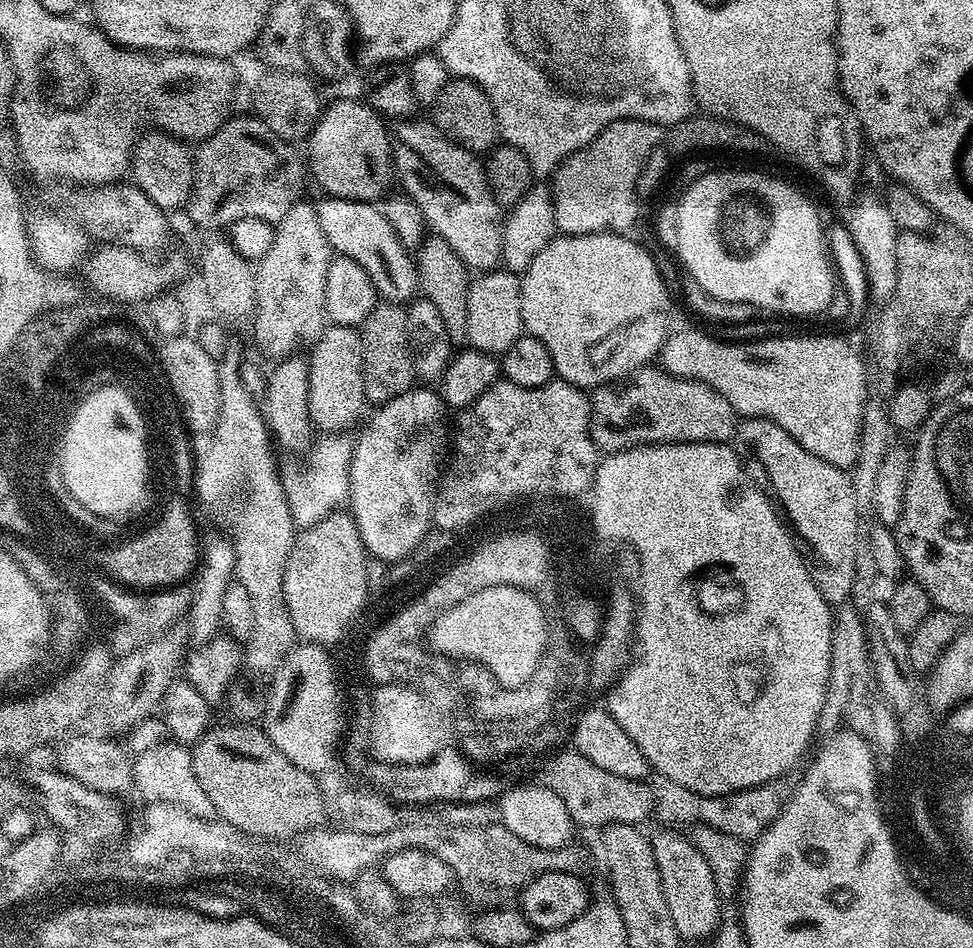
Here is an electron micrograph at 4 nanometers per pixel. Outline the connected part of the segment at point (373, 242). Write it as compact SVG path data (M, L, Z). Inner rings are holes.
M325 195L323 199L320 205L315 205L314 211L318 226L322 228L322 234L333 253L358 262L369 275L381 299L399 304L409 301L418 288L415 263L379 207L369 201L348 200L337 196Z

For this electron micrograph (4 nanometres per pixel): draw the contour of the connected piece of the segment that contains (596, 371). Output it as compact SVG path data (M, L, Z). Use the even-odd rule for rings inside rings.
M614 232L557 235L518 280L518 296L525 301L524 332L538 338L550 350L555 375L581 390L595 390L601 384L622 380L636 369L651 365L670 335L668 288L660 277L660 268L642 245L628 238Z

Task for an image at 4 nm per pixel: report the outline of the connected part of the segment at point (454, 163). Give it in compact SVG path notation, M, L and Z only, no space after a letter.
M400 118L396 125L390 128L390 143L392 145L392 162L395 175L400 176L400 184L408 199L413 200L422 210L425 225L435 235L441 236L446 242L450 242L450 250L458 254L458 258L464 260L464 267L469 270L492 270L501 263L502 219L501 205L496 203L492 191L488 185L488 179L484 173L481 157L475 152L469 152L461 144L455 144L449 140L435 124L427 119Z

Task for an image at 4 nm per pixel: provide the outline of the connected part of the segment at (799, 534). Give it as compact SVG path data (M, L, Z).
M741 419L736 426L734 451L745 464L764 470L769 484L780 492L780 511L822 598L826 598L829 606L845 603L854 586L854 546L858 532L851 475L810 454L810 450L794 442L794 438L772 420Z

